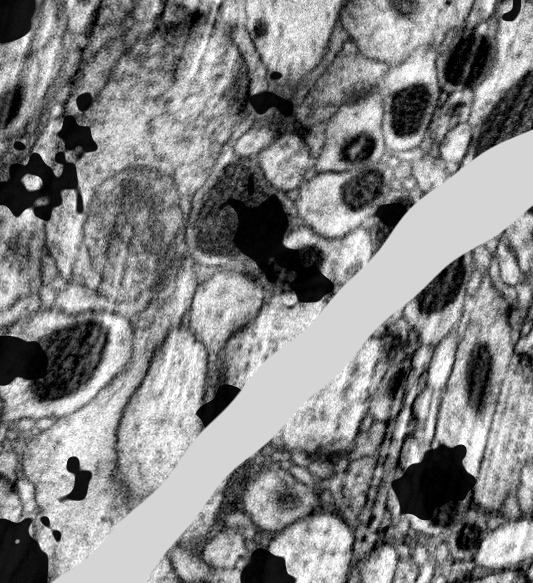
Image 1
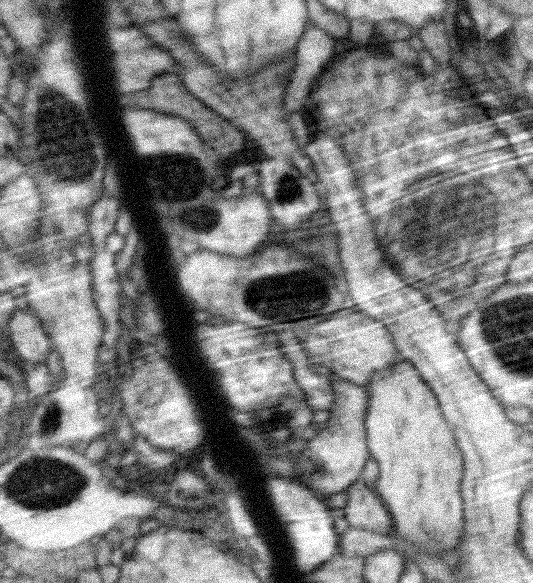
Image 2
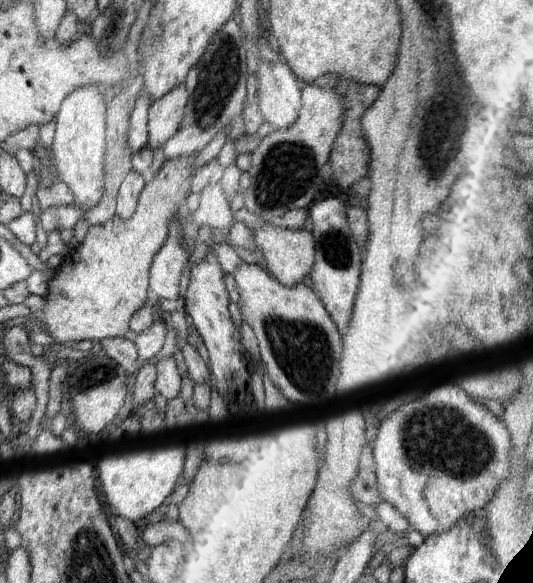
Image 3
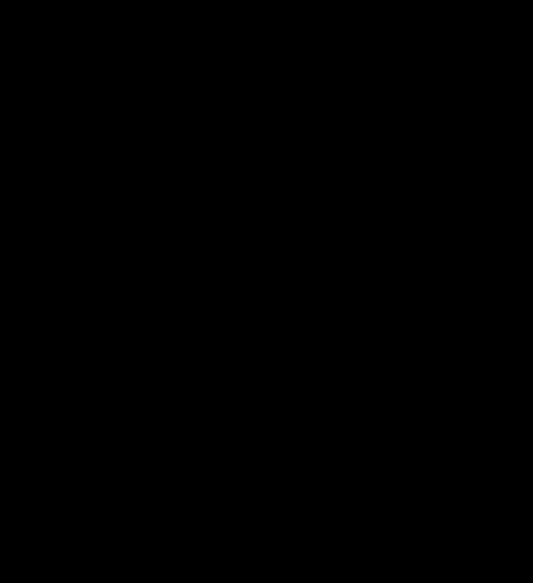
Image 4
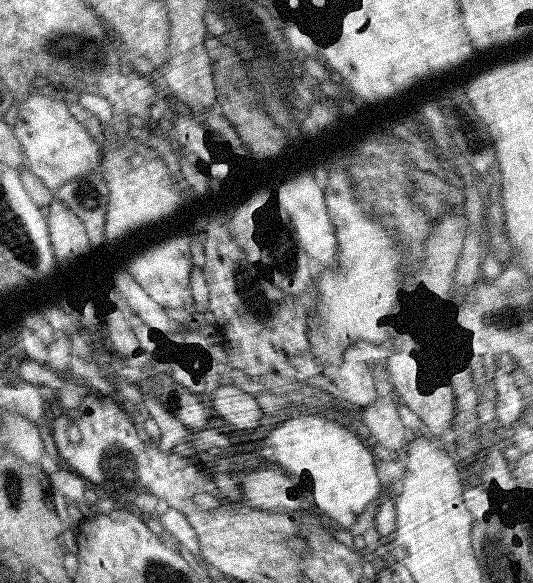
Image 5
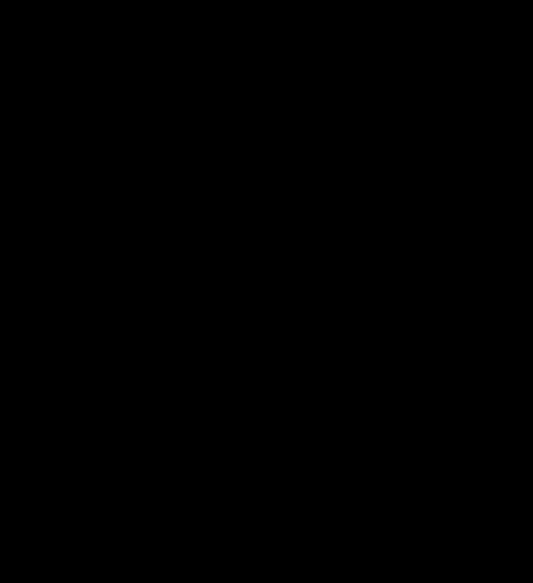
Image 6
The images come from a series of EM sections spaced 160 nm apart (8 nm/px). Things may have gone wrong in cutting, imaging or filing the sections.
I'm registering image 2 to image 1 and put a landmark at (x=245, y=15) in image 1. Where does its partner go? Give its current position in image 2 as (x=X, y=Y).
(x=306, y=25)

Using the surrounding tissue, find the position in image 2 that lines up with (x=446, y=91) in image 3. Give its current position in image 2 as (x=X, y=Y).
(x=247, y=36)

